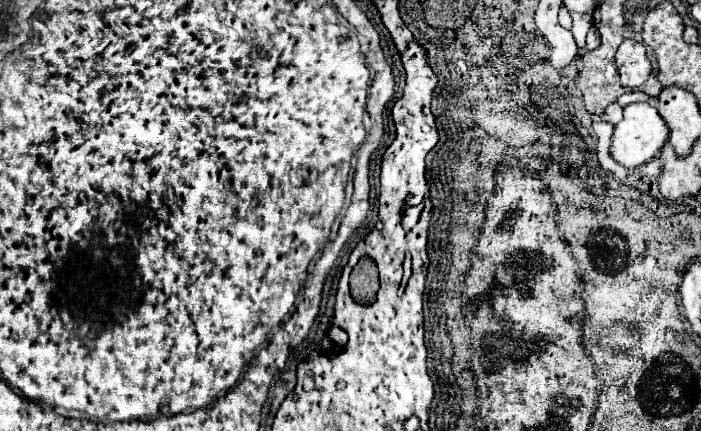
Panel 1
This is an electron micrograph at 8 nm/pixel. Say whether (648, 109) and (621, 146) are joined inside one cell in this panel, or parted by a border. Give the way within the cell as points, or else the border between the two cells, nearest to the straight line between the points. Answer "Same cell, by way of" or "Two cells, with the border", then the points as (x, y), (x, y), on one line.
Same cell, by way of (638, 128)

